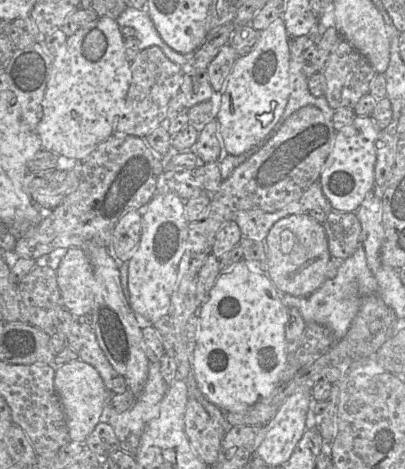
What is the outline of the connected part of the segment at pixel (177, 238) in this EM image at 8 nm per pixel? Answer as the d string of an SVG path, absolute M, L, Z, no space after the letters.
M171 191L156 192L142 215L140 241L128 261L129 306L154 323L168 315L180 260L187 246L185 201Z

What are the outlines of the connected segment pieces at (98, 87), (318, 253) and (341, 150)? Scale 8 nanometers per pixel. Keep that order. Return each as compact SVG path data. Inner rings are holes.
M99 17L67 37L52 60L36 133L45 150L81 160L116 132L131 82L124 37L116 20Z
M294 214L278 220L266 239L267 275L278 291L292 296L305 297L314 293L327 279L327 265L331 259L328 239L323 224L308 214Z
M355 116L353 122L337 131L333 147L322 168L319 182L333 210L356 212L375 186L376 142L380 130L370 116Z

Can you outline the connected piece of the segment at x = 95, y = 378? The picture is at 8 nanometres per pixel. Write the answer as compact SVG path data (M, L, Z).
M77 359L56 367L54 387L66 416L70 440L72 442L84 443L101 421L101 414L111 399L111 397L108 397L99 373L90 364Z

